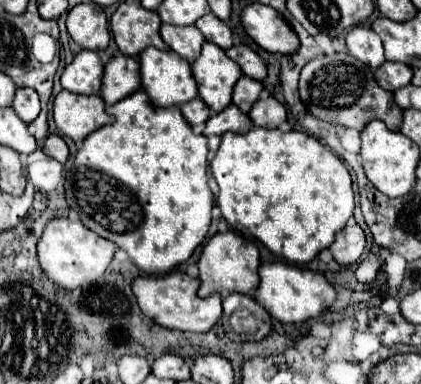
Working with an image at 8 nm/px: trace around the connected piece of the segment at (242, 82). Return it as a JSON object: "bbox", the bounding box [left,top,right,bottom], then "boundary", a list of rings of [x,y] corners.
{"bbox":[233,77,263,113],"boundary":[[[241,77],[233,89],[233,103],[243,111],[249,113],[249,109],[253,107],[253,103],[259,99],[263,91],[263,85],[259,81],[253,81],[251,77]]]}

